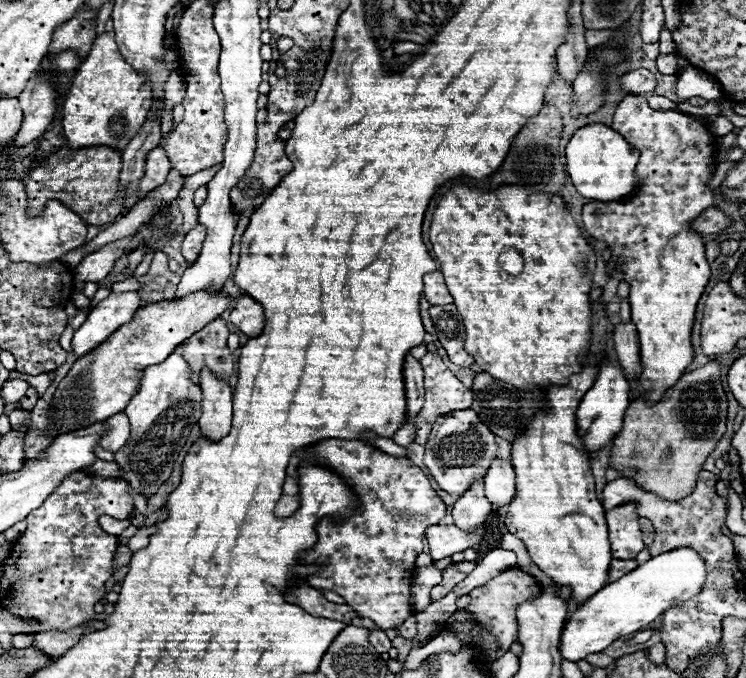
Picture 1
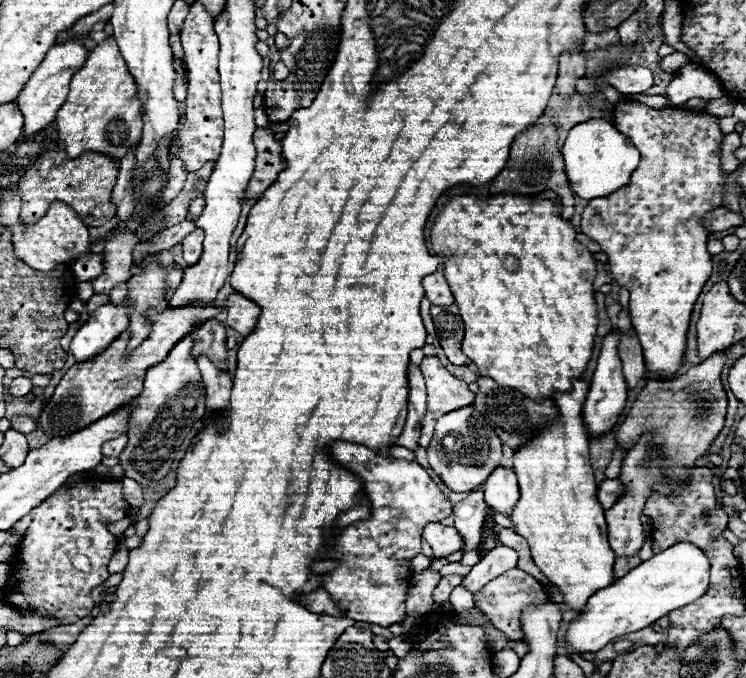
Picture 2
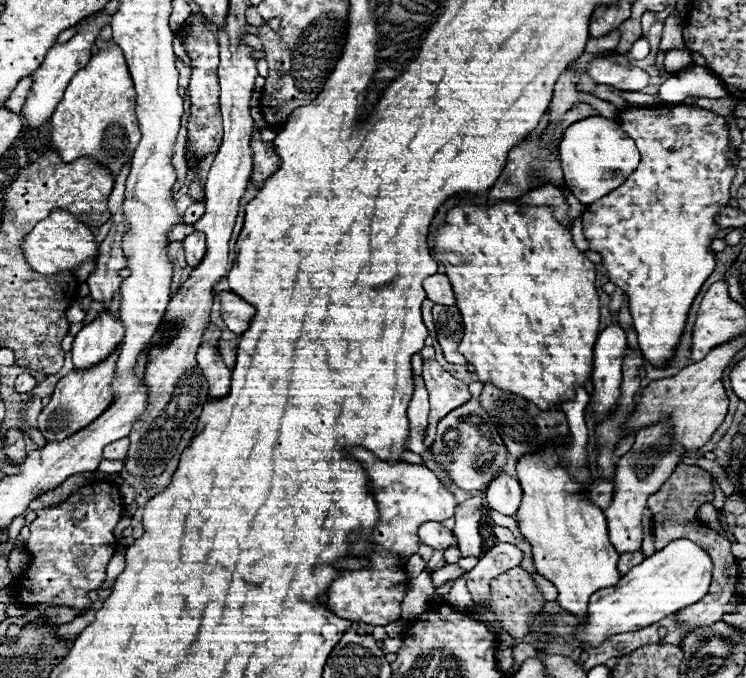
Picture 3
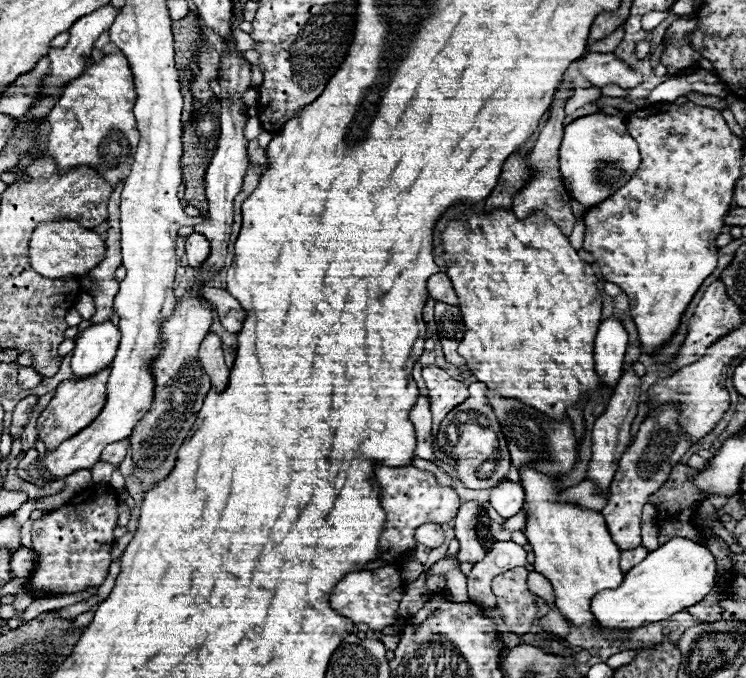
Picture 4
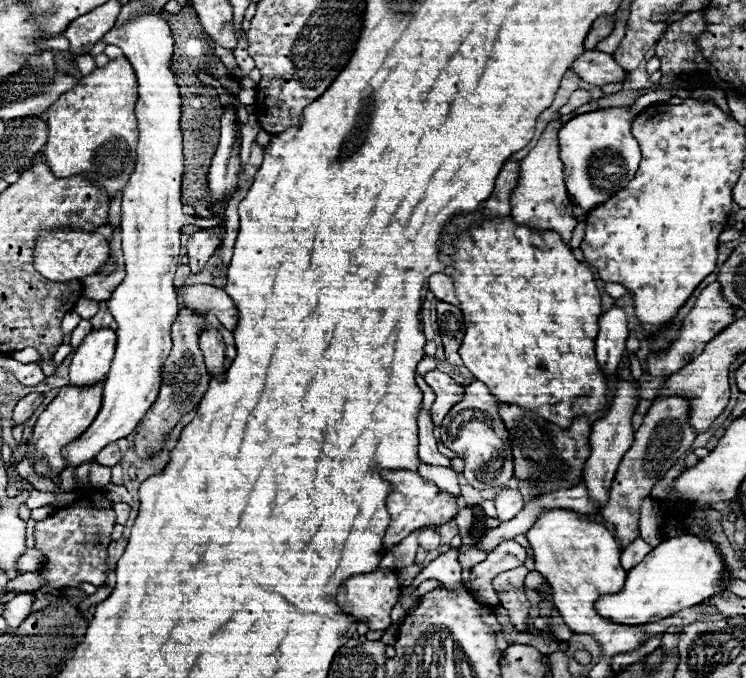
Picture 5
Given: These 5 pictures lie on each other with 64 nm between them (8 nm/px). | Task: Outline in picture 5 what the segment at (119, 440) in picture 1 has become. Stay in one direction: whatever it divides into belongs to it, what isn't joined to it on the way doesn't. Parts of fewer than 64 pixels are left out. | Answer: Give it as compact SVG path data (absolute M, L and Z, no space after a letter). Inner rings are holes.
M116 442L108 444L106 448L102 448L102 452L96 456L96 462L98 462L98 464L110 466L110 468L116 466L120 460L122 460L122 452L120 452L120 448L118 448Z

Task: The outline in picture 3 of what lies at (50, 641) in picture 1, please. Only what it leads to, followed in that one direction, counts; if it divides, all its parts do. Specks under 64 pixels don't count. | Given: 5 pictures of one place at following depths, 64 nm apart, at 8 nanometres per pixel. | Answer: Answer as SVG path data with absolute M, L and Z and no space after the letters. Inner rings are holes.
M88 610L86 614L82 614L82 616L76 616L72 622L68 622L68 624L60 624L58 626L58 630L56 630L56 636L58 638L62 638L62 640L72 640L72 638L76 638L92 620L94 620L94 610Z

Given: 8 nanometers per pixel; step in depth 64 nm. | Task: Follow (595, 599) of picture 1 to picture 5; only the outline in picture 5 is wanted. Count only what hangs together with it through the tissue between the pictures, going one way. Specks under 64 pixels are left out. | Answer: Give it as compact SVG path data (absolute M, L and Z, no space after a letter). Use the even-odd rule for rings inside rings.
M684 534L658 544L636 568L628 570L624 588L620 592L600 596L594 608L602 618L614 624L638 626L658 622L684 608L696 606L722 592L728 582L730 572L726 570L722 556L716 552L716 544L706 536Z

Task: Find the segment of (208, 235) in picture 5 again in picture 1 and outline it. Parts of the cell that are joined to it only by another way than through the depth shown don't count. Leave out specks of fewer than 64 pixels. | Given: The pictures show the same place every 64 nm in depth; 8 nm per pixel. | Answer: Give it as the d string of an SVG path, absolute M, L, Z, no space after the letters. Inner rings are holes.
M198 224L194 230L190 230L182 242L182 254L186 260L196 260L200 254L200 248L206 240L206 228Z

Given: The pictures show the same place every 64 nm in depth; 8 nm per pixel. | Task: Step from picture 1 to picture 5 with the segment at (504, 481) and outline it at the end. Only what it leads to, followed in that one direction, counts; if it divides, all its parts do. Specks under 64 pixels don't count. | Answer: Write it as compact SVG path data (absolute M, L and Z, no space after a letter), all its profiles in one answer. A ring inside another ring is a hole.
M504 488L504 490L500 490L494 496L494 504L496 504L496 510L498 510L498 520L500 522L510 520L512 516L516 516L524 508L522 494L516 488Z

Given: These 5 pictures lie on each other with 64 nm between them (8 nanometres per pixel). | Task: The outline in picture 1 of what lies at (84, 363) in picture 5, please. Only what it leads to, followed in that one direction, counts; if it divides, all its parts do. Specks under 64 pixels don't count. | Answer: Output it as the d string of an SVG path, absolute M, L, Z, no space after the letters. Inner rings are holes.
M120 292L110 294L98 306L94 306L88 314L88 320L74 334L74 354L84 356L92 352L96 346L100 346L112 332L116 332L116 328L120 328L132 318L140 304L142 302L138 292Z

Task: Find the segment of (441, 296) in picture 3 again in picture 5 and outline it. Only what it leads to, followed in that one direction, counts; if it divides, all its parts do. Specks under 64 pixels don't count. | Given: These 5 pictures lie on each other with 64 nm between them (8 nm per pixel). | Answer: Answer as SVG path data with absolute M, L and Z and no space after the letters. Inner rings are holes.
M432 274L430 282L430 292L440 300L440 302L448 302L448 304L454 304L458 306L458 298L454 294L454 282L450 276L446 274Z

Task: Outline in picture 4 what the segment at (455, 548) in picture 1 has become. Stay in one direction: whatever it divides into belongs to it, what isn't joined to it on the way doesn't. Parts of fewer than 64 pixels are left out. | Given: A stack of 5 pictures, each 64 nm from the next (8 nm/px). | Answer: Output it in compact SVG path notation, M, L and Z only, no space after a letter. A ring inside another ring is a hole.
M428 522L428 524L422 524L418 530L416 530L416 540L428 548L438 548L442 542L444 542L444 532L440 528L440 524L434 524L434 522Z

